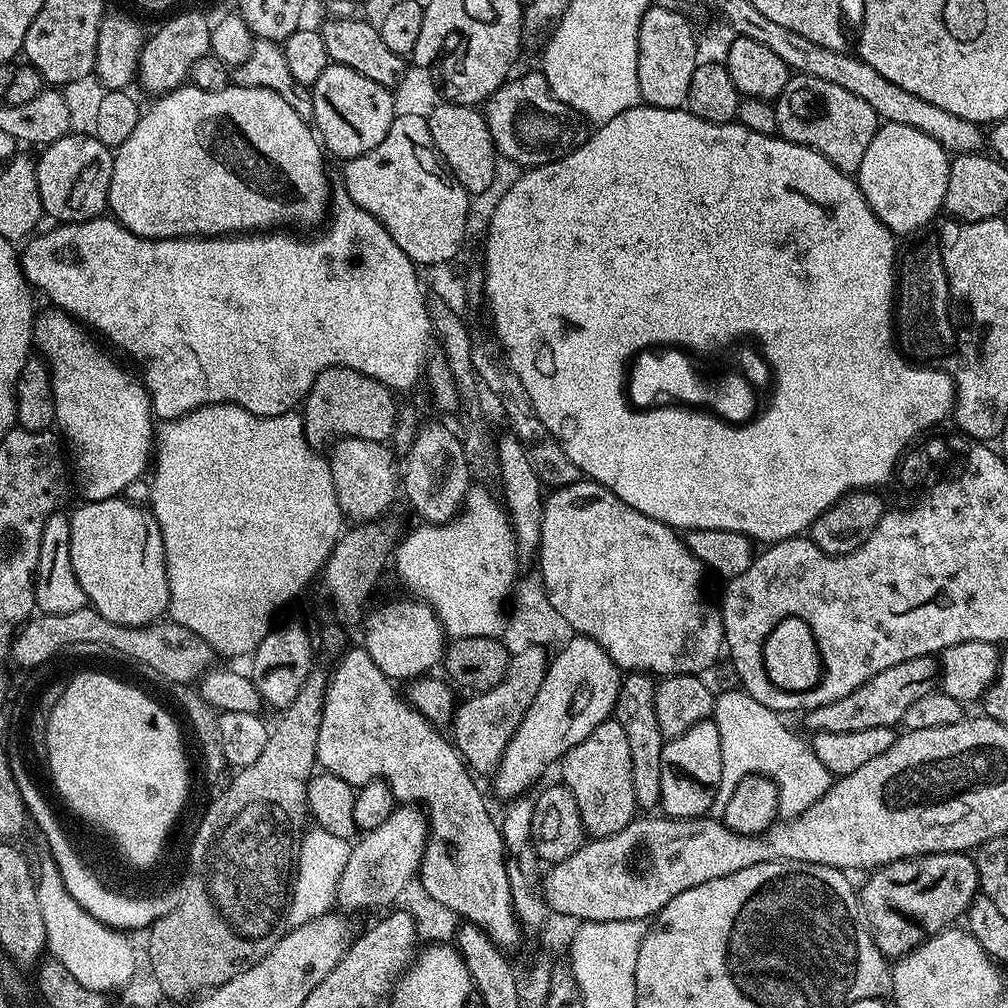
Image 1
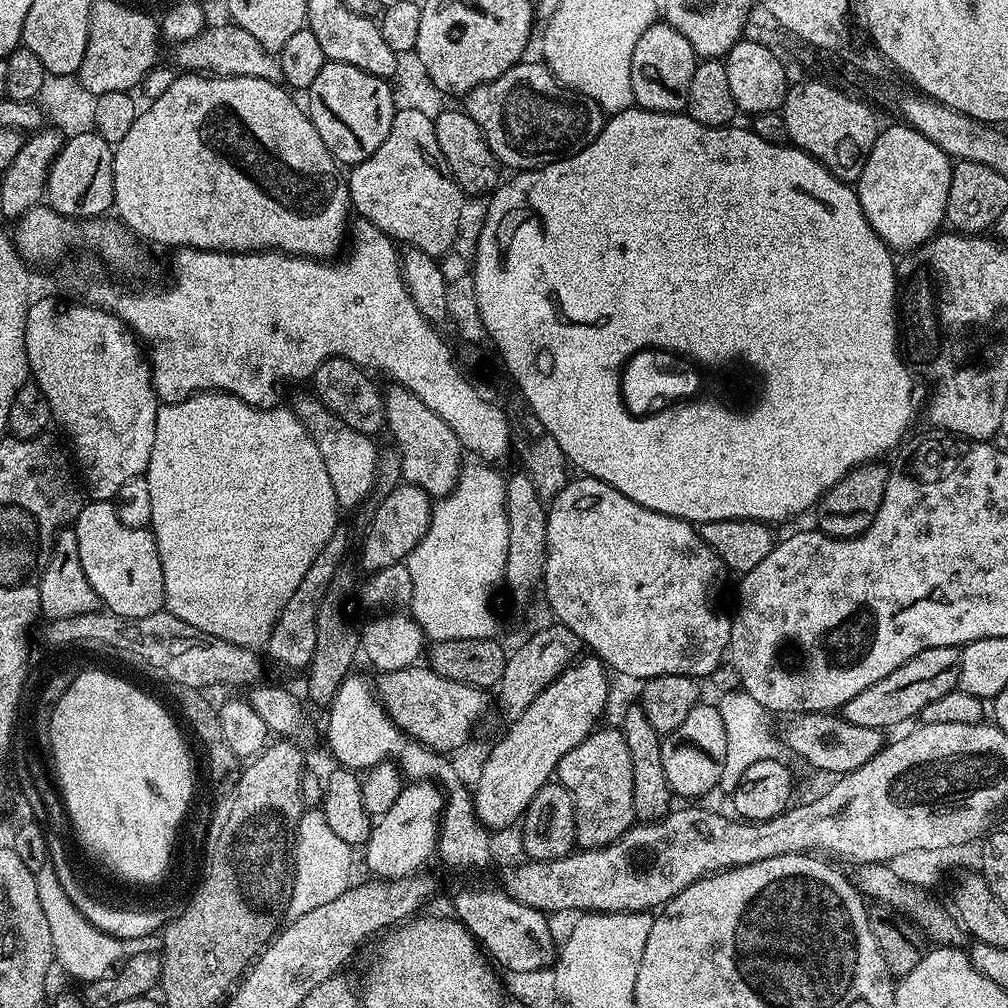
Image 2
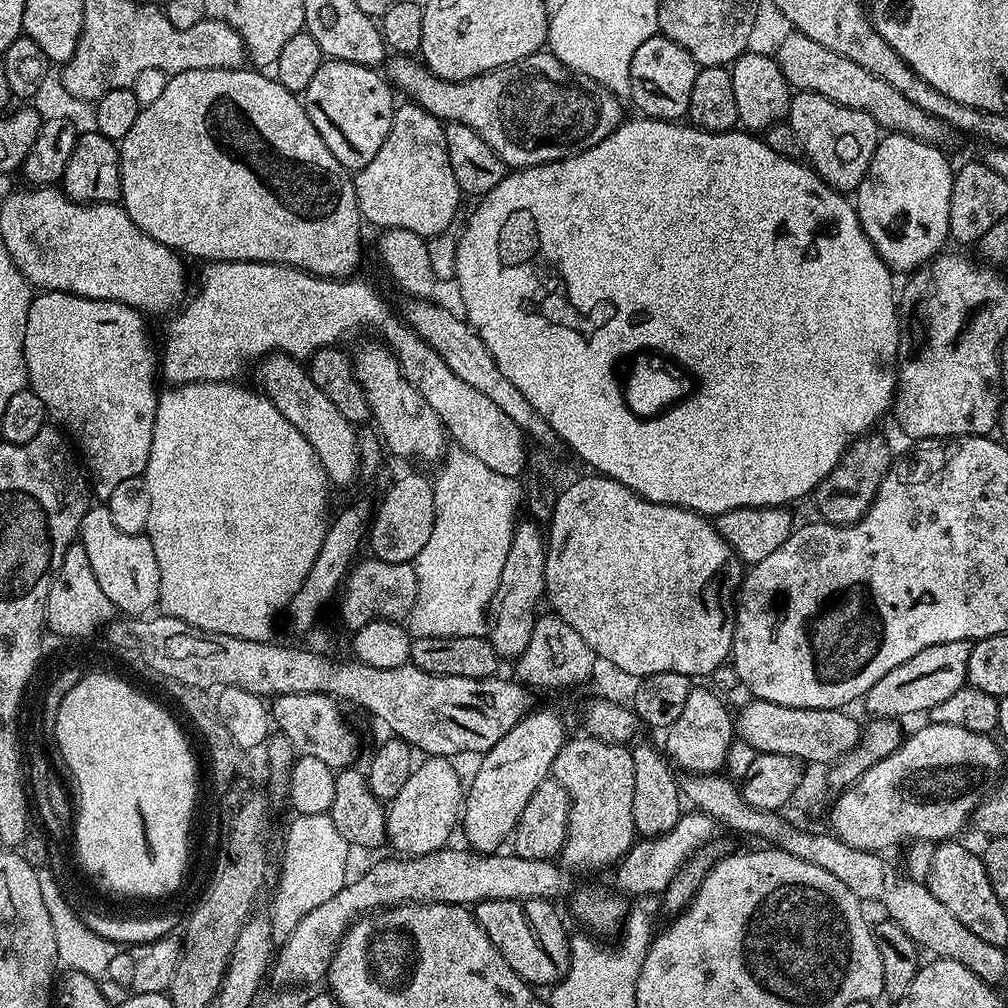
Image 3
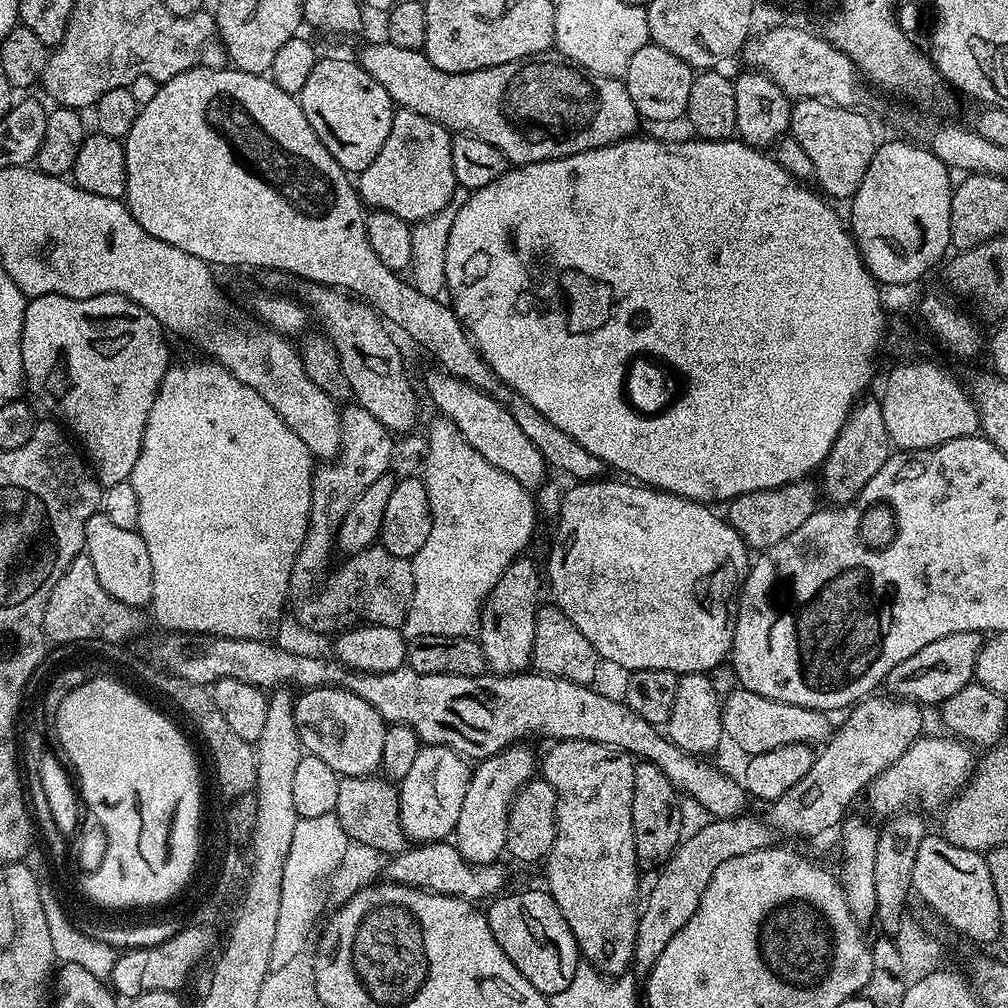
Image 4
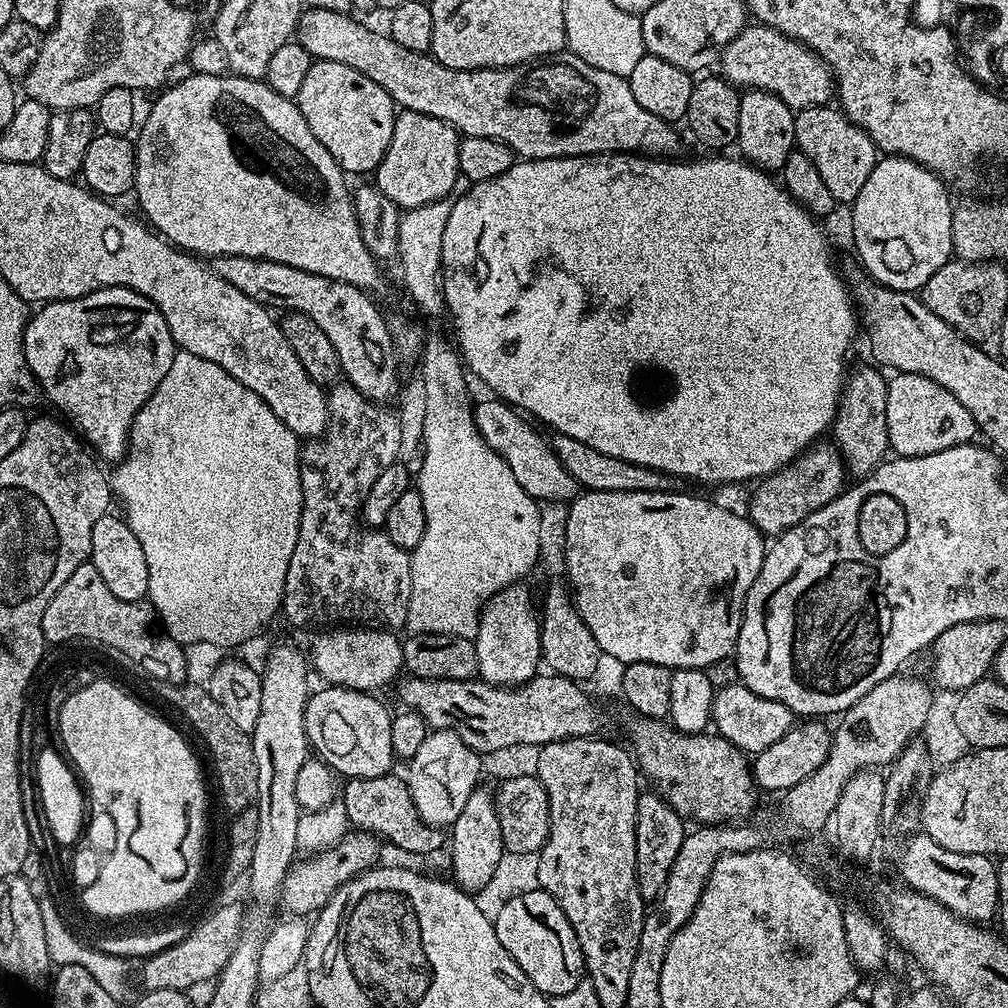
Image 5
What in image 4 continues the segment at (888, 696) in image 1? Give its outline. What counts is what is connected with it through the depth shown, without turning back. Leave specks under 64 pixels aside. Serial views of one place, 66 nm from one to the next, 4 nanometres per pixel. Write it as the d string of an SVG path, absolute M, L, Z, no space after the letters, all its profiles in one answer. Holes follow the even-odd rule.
M978 632L962 634L946 634L946 638L938 638L938 642L930 642L930 646L922 646L918 654L910 654L884 679L883 687L887 695L901 701L927 706L940 706L958 690L973 683L976 674L978 654L982 650L985 637Z

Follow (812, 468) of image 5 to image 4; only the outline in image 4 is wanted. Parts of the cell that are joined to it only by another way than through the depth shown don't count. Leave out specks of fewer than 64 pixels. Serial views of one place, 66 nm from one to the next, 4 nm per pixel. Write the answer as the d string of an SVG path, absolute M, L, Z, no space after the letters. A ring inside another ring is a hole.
M805 478L774 490L735 496L726 504L727 522L744 539L744 543L748 545L749 549L763 550L774 546L778 542L782 542L782 538L794 534L794 530L798 530L798 526L802 526L802 522L806 522L806 518L810 518L818 511L818 503L816 504L818 488L817 485L815 488L811 484L812 482L811 479Z

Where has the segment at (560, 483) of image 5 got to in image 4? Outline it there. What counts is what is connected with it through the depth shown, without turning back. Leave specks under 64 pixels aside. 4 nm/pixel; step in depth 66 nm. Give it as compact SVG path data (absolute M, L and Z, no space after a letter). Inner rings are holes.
M435 370L424 376L424 388L432 399L432 404L437 408L439 415L446 420L453 420L466 442L490 462L490 466L498 466L510 478L514 478L523 488L536 490L536 487L544 480L546 465L542 454L538 454L538 446L526 438L526 433L514 422L510 410L506 410L494 398L490 398L485 392L479 392L474 386L462 382L457 376L451 376L449 372Z

